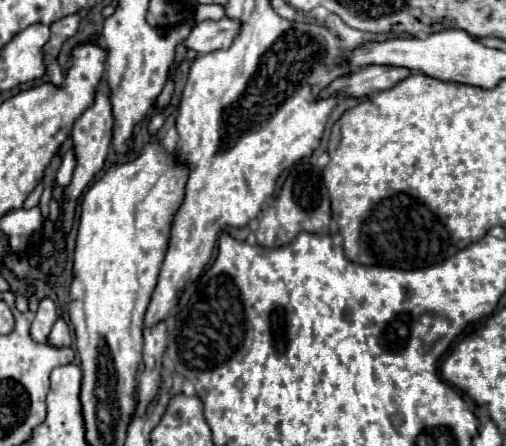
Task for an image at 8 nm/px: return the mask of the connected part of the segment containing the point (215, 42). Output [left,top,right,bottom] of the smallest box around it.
[183,17,241,53]

